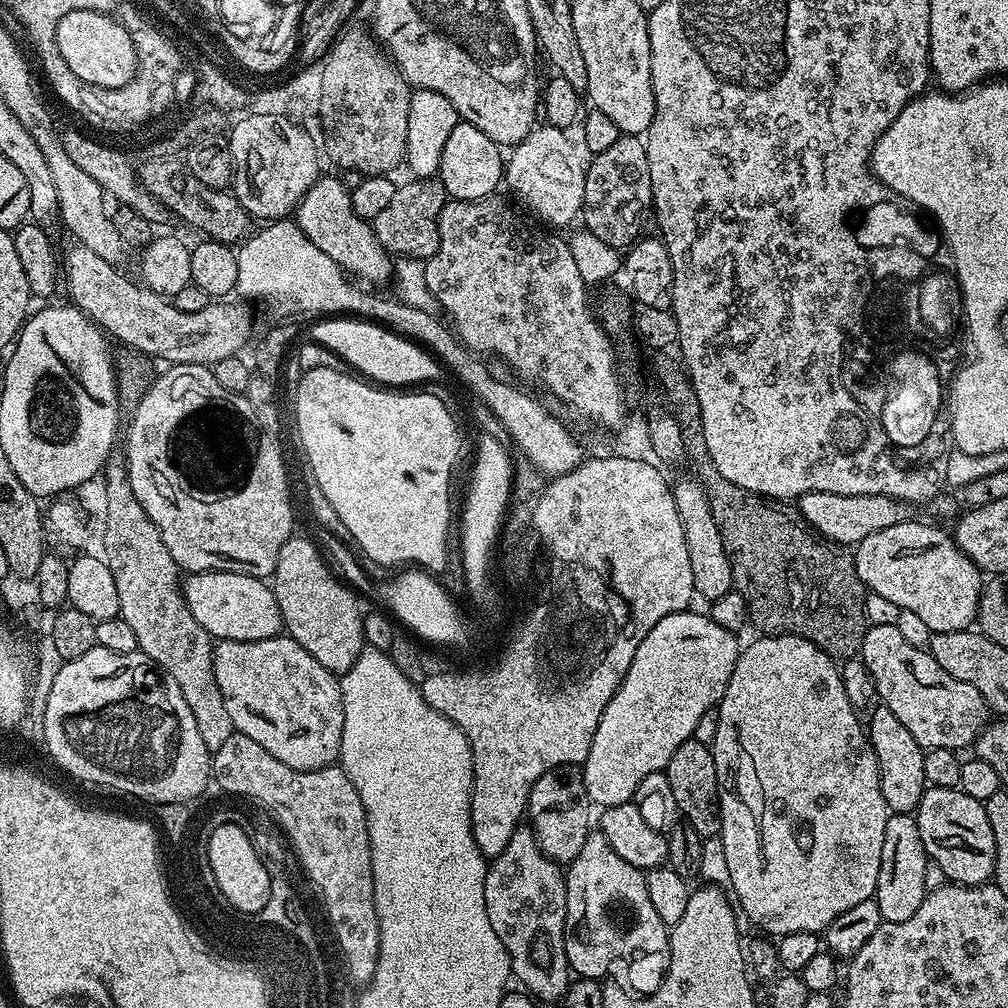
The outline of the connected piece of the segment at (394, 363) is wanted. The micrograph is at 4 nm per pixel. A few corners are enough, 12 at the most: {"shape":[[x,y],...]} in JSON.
{"shape":[[324,318],[311,339],[369,381],[416,386],[441,365],[364,318]]}

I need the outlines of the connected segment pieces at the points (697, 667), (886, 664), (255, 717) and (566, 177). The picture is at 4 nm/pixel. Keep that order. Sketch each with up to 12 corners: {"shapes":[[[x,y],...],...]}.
{"shapes":[[[695,610],[631,649],[582,775],[627,804],[719,705],[742,651]],[[895,624],[869,627],[879,703],[921,748],[971,749],[990,709]],[[291,636],[221,640],[235,731],[299,772],[339,761],[340,681]],[[532,129],[505,183],[545,225],[582,211],[586,164],[563,129]]]}

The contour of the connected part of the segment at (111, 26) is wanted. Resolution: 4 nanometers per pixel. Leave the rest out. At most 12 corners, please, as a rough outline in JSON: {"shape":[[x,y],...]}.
{"shape":[[74,10],[56,41],[84,86],[136,75],[134,42],[115,15]]}

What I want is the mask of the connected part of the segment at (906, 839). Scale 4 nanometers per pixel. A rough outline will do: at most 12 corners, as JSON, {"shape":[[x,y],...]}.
{"shape":[[889,815],[874,897],[883,923],[930,891],[915,815]]}

